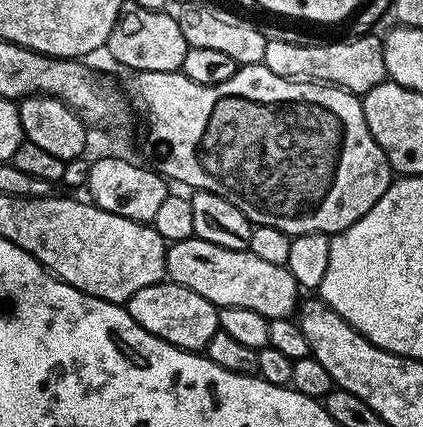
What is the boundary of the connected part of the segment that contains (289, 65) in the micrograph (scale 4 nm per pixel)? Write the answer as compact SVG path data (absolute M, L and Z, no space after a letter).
M376 33L348 36L342 42L321 42L318 46L308 46L305 42L288 42L285 38L269 38L267 52L263 52L263 64L275 72L275 76L283 76L294 80L308 80L310 82L324 82L330 86L339 86L343 90L350 90L352 94L363 96L375 84L386 81L387 75L383 64L383 41L376 38Z

